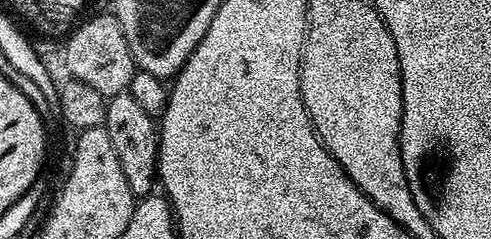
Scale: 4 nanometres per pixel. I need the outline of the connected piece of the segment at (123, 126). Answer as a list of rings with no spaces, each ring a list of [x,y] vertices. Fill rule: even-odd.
[[[127,91],[107,98],[108,106],[104,116],[104,129],[110,135],[110,143],[118,155],[118,163],[122,163],[122,175],[126,175],[126,183],[130,183],[133,198],[149,196],[152,188],[158,185],[160,168],[160,134],[157,118],[143,110],[138,99]]]

